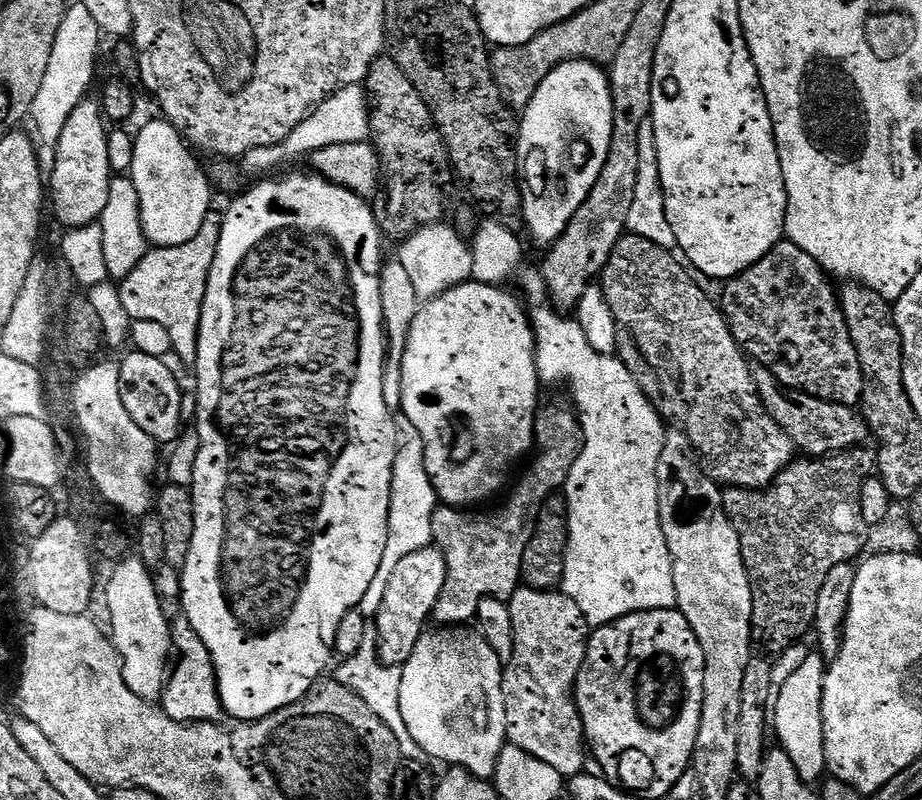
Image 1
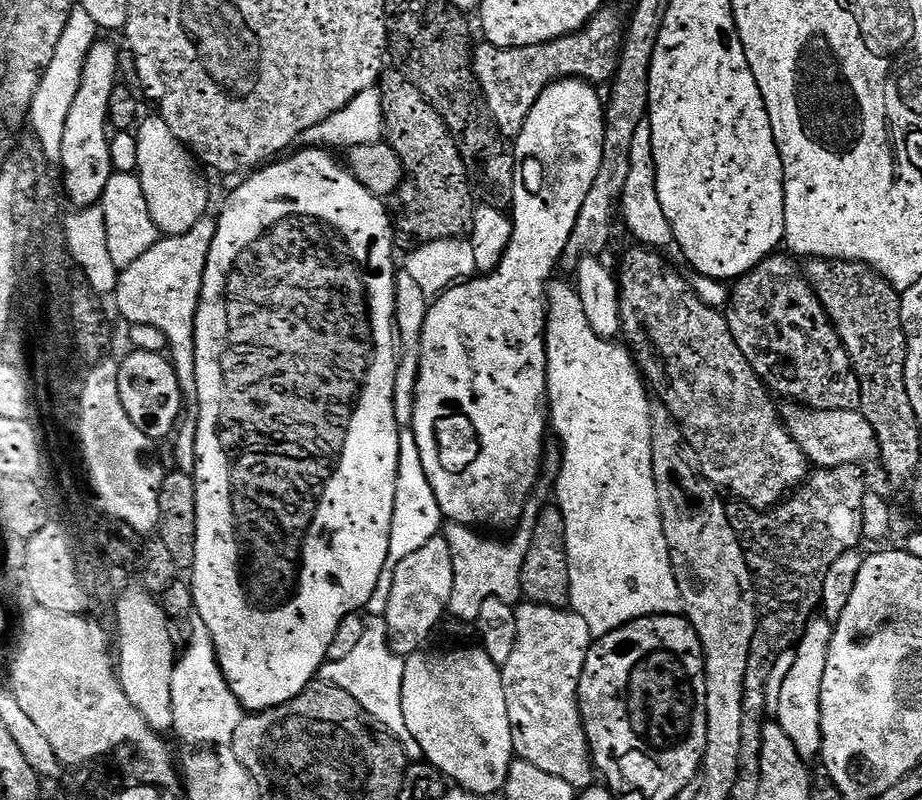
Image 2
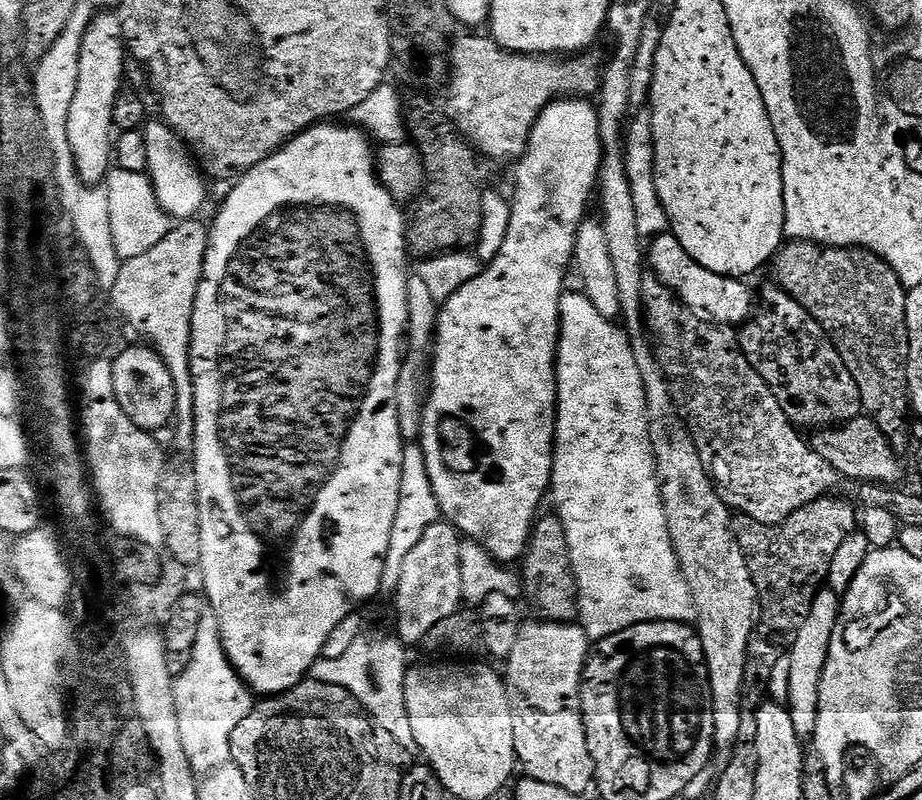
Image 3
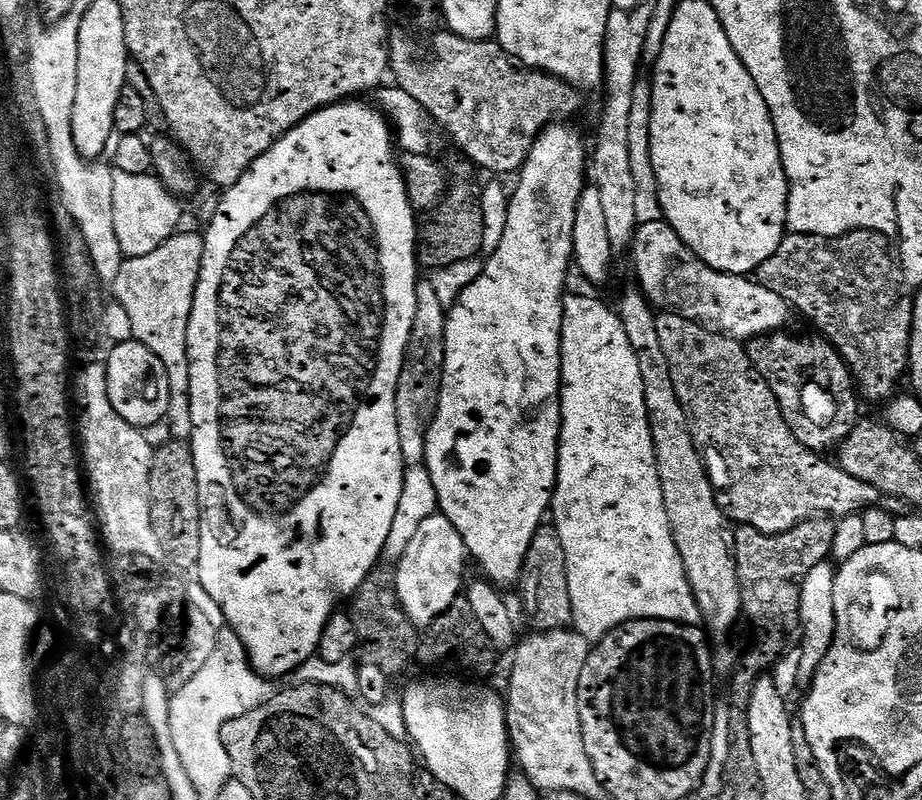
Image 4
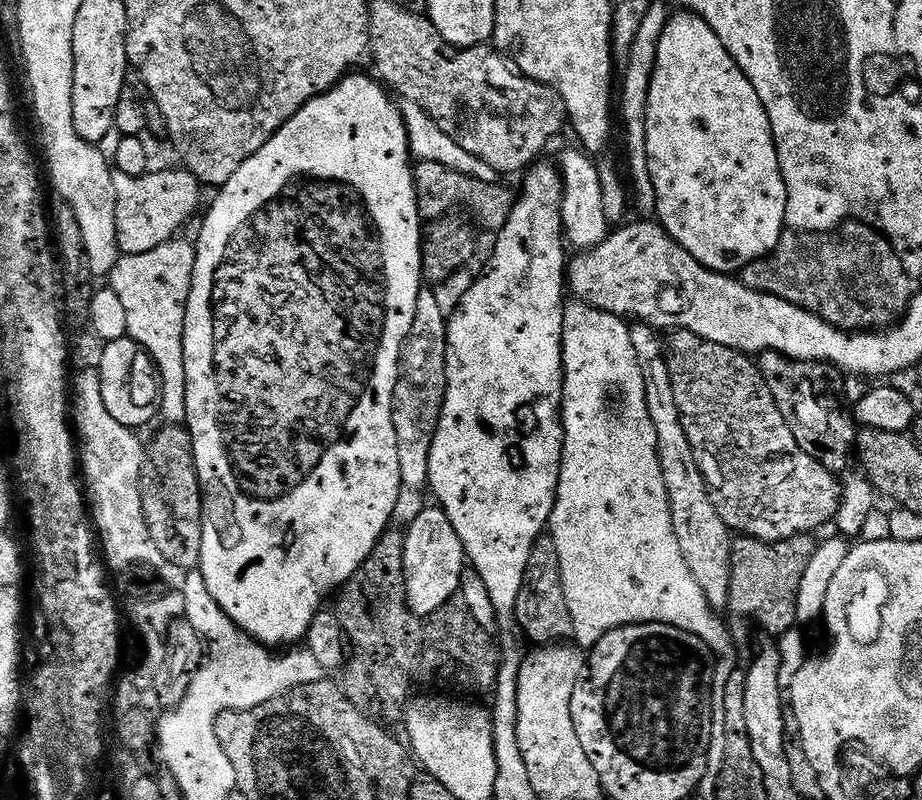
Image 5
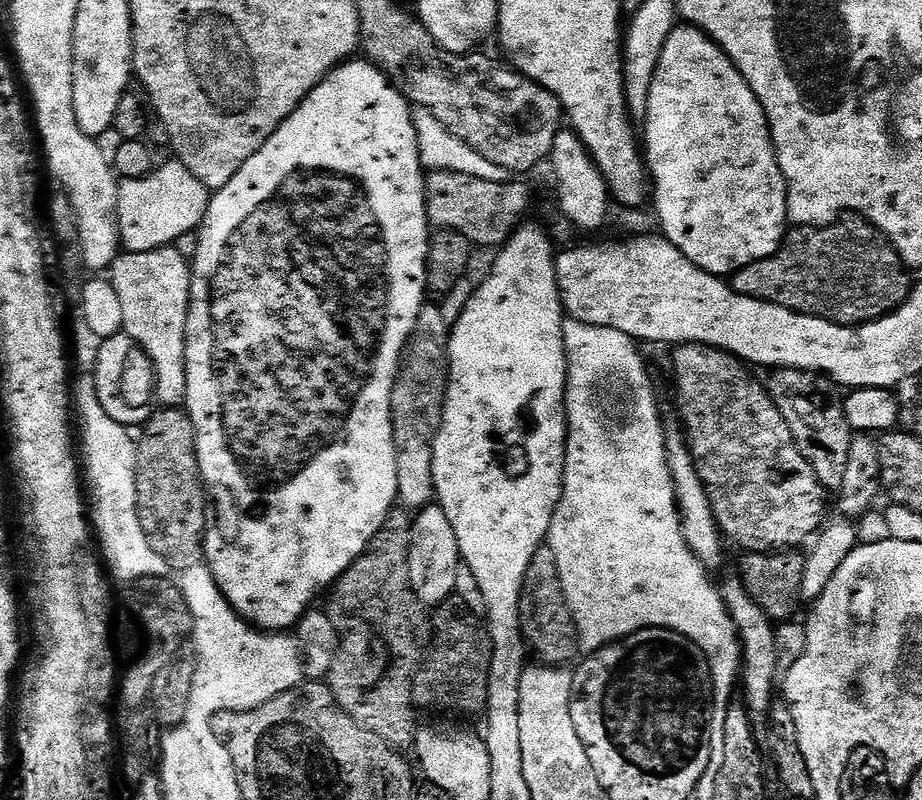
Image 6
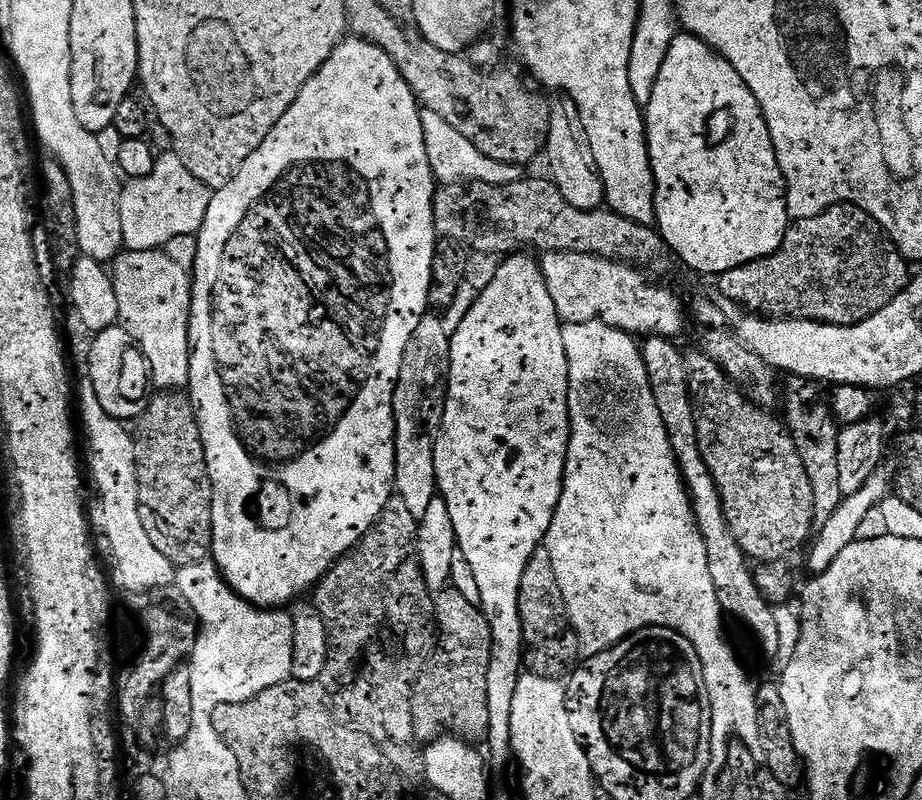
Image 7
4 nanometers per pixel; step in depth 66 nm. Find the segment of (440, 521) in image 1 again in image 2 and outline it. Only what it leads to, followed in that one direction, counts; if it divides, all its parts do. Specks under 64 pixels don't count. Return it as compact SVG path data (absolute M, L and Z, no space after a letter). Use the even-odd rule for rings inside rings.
M449 523L442 535L450 546L450 554L454 558L454 590L448 603L448 612L460 620L474 622L478 618L478 610L482 610L482 602L486 598L498 598L513 606L522 600L522 562L526 562L526 550L530 550L532 529L527 523L515 525L508 544L500 540L491 540L488 536L479 536L475 527L467 524Z

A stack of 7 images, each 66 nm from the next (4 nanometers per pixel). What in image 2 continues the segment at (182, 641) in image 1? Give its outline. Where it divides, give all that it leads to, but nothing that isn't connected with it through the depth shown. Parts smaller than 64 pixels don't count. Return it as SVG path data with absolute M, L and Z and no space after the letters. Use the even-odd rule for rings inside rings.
M197 630L188 640L188 649L183 649L182 655L176 661L176 669L170 682L170 698L172 699L172 732L180 735L188 746L224 746L229 743L244 720L245 709L240 707L238 698L230 690L224 672L220 669L220 662L216 659L216 649L212 641L203 631Z

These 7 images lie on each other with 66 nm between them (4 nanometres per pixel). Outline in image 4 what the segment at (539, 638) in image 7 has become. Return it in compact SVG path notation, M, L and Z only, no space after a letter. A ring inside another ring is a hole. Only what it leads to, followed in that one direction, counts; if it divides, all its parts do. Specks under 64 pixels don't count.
M541 526L526 550L524 565L520 571L518 589L524 599L524 616L529 629L538 632L558 632L567 629L572 622L570 586L566 578L566 554L558 538L555 527Z

